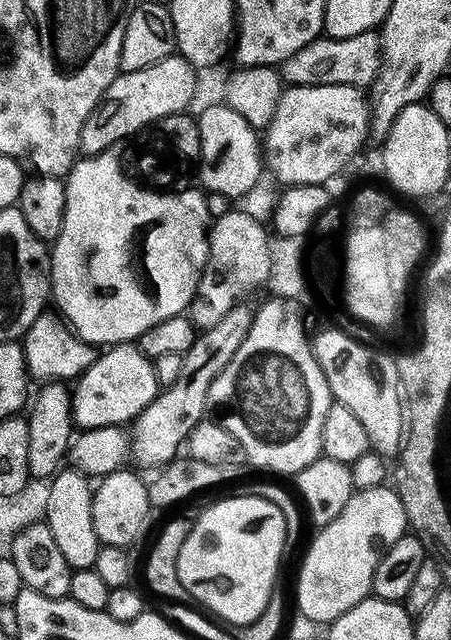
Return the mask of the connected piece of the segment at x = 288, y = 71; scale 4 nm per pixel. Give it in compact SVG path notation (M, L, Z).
M377 30L365 31L356 37L347 39L332 39L319 37L304 45L300 53L294 53L288 57L288 61L281 64L280 74L282 82L295 87L307 87L308 85L352 85L359 89L368 89L376 81L376 77L382 68L382 36Z

